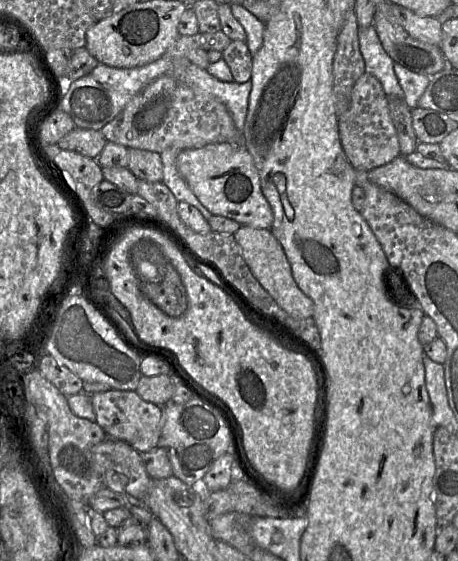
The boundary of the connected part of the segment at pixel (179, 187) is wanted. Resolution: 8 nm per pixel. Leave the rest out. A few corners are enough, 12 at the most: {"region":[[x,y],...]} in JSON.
{"region":[[180,151],[160,153],[162,183],[178,202],[193,205],[208,220],[213,214],[201,204],[177,170]]}

